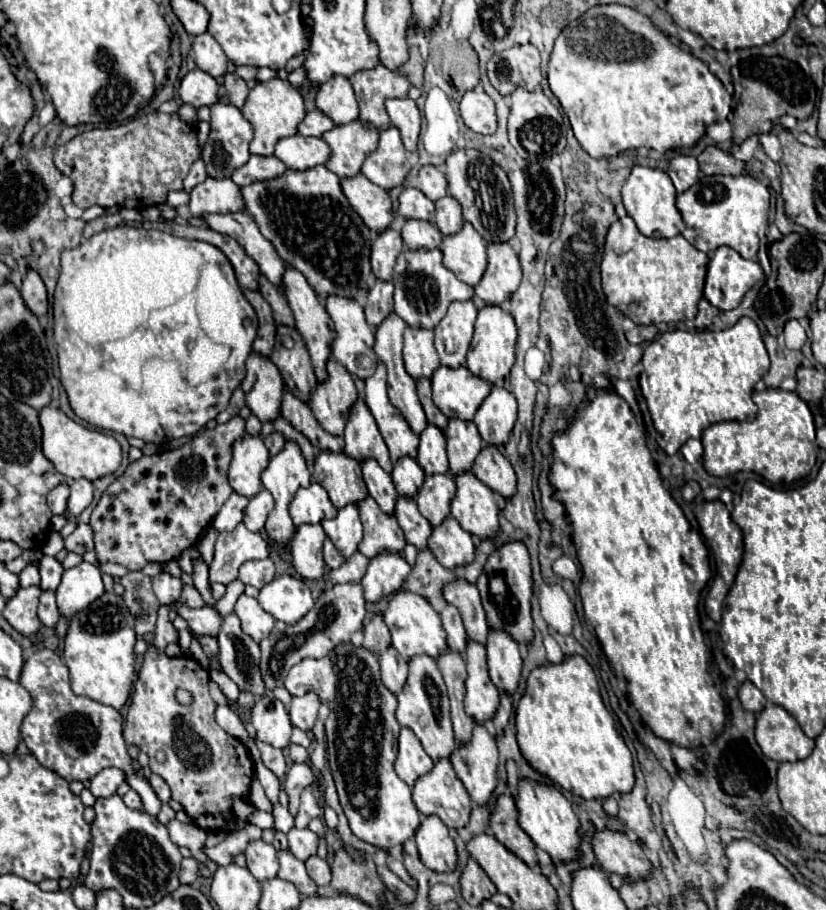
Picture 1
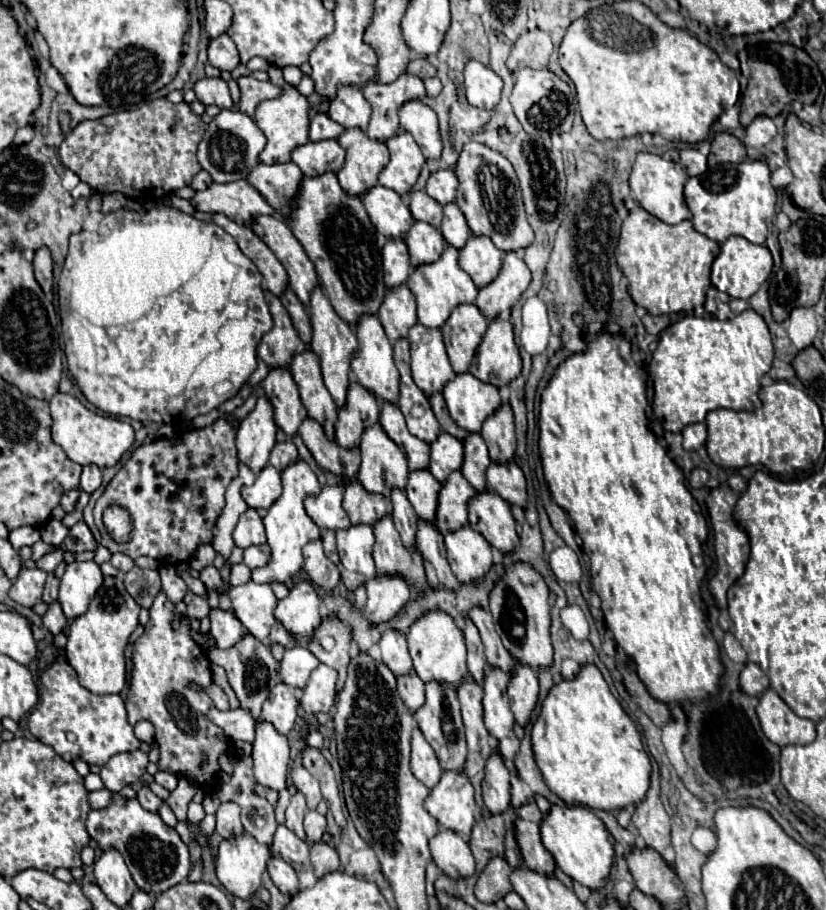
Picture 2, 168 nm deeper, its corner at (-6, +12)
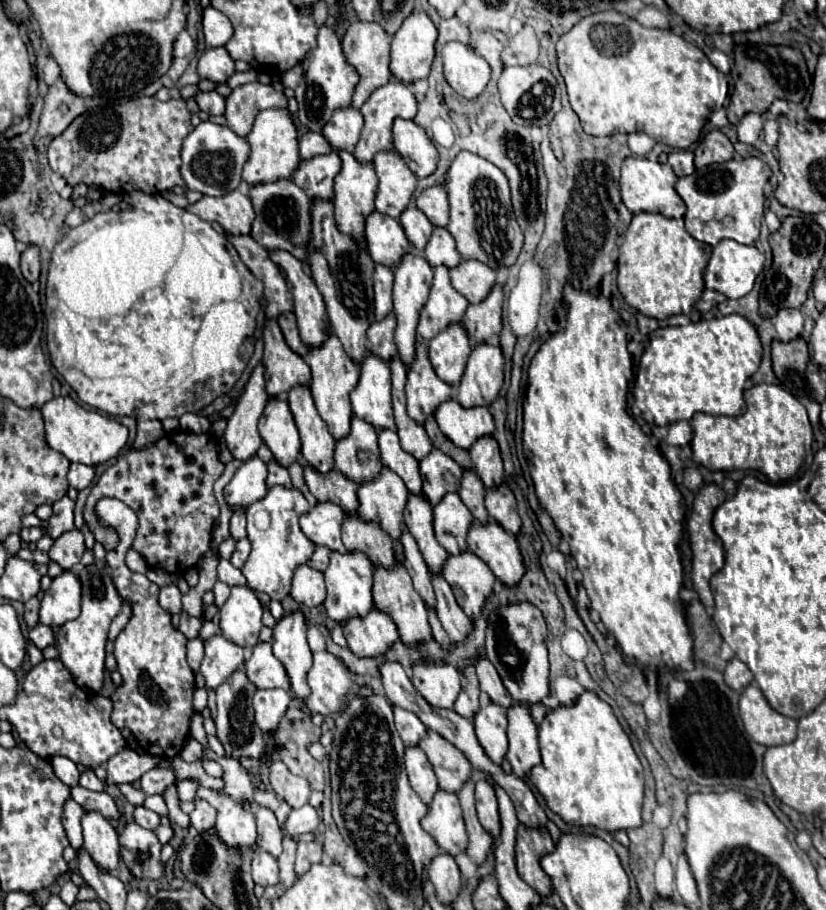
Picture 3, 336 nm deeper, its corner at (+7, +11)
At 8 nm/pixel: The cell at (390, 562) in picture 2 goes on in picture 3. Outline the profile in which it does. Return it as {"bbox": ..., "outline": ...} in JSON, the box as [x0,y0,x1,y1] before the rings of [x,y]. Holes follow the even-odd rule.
{"bbox":[373,563,431,649],"outline":[[[395,563],[393,569],[375,569],[373,577],[375,577],[375,583],[373,583],[375,607],[379,611],[385,611],[393,619],[393,623],[397,625],[397,631],[399,631],[399,639],[411,649],[417,649],[419,645],[429,641],[431,627],[427,621],[427,609],[425,609],[423,599],[417,595],[405,567],[401,563]]]}

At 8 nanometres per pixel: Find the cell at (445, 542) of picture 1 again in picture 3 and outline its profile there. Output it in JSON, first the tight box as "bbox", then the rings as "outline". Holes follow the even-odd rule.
{"bbox":[443,553,495,619],"outline":[[[461,553],[449,557],[443,567],[443,579],[451,585],[459,607],[469,619],[477,619],[485,607],[485,601],[493,593],[495,575],[473,553]]]}

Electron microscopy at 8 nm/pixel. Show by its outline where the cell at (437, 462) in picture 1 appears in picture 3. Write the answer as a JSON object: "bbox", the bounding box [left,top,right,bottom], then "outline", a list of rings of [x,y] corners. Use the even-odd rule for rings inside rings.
{"bbox":[419,449,463,505],"outline":[[[433,449],[419,465],[423,475],[423,495],[431,505],[437,505],[441,501],[441,495],[457,491],[463,469],[449,455]]]}

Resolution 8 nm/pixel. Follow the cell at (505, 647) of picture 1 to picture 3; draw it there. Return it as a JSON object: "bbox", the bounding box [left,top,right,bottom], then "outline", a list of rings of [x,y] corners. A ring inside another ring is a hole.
{"bbox":[507,703,541,779],"outline":[[[519,703],[507,709],[507,719],[509,719],[507,759],[513,767],[513,775],[523,779],[531,773],[533,767],[537,767],[537,763],[541,763],[537,745],[537,727],[531,721],[529,707]]]}

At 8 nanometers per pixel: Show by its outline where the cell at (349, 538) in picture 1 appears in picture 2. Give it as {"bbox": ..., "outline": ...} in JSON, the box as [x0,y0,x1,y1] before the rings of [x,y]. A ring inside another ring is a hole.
{"bbox":[336,524,376,590],"outline":[[[352,524],[346,530],[336,532],[338,554],[340,554],[340,574],[348,590],[356,590],[368,578],[376,574],[372,560],[374,532],[368,524]]]}

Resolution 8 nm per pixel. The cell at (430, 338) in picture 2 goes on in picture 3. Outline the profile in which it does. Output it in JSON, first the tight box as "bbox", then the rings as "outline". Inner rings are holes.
{"bbox":[407,343,453,425],"outline":[[[417,343],[417,355],[413,365],[407,371],[407,413],[413,421],[423,425],[431,415],[435,415],[437,407],[453,397],[451,385],[441,381],[427,357],[427,349]]]}

